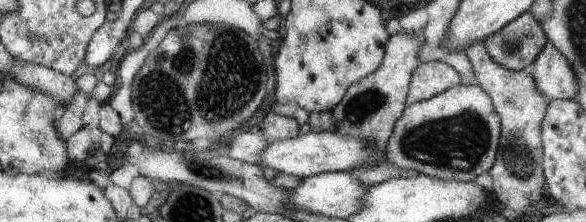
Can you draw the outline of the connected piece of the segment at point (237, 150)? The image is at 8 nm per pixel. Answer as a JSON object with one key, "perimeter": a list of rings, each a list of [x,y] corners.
{"perimeter":[[[238,132],[232,142],[228,142],[228,158],[240,160],[246,164],[258,164],[260,154],[270,146],[270,140],[266,140],[260,132]]]}

